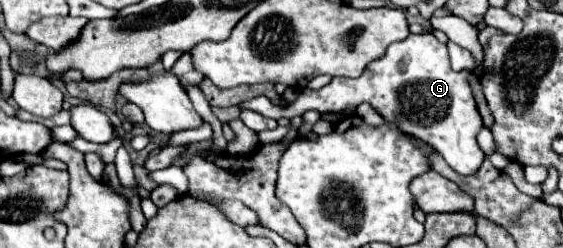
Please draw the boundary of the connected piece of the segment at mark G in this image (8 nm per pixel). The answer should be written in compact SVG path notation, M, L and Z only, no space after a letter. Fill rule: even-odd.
M410 34L410 38L388 46L384 58L370 62L360 78L334 78L320 90L300 90L298 98L284 108L284 118L292 120L294 116L302 116L306 110L316 110L320 114L346 114L348 106L368 102L384 120L396 122L400 130L434 146L452 170L470 176L478 172L486 154L476 142L482 118L476 110L468 76L470 72L460 74L450 68L446 44L438 42L432 34Z

